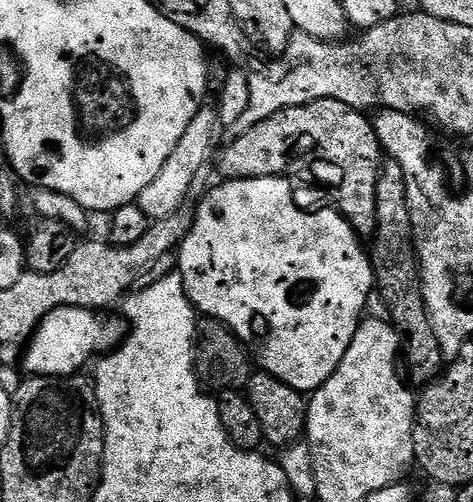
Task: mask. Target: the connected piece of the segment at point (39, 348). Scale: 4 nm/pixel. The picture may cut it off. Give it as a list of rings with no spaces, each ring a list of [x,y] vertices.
[[[61,307],[48,313],[48,317],[44,317],[44,321],[25,344],[25,374],[30,377],[65,377],[79,374],[85,368],[82,366],[86,362],[89,364],[95,357],[113,351],[122,342],[124,323],[121,318],[118,319],[109,319],[106,313],[99,313],[88,307]]]

